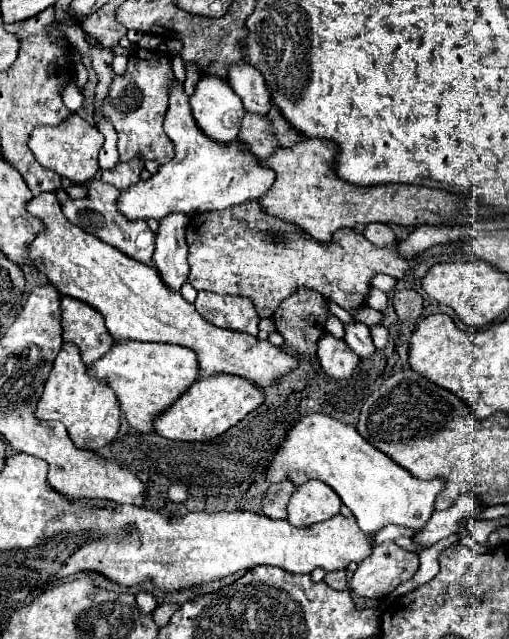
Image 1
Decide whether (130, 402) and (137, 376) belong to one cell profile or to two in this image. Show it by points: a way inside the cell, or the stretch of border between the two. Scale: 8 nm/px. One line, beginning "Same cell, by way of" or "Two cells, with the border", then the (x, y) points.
Same cell, by way of (134, 389)

